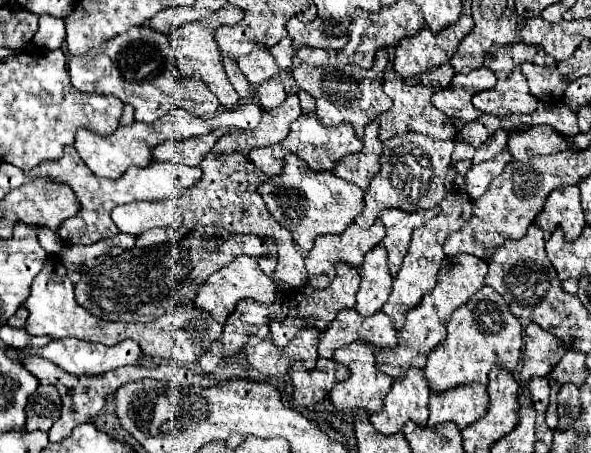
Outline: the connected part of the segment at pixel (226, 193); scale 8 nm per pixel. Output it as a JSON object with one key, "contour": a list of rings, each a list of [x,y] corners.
{"contour":[[[207,152],[201,162],[201,170],[203,170],[203,180],[185,196],[175,198],[171,202],[131,202],[131,204],[117,206],[111,212],[113,222],[121,232],[129,232],[135,236],[155,226],[167,226],[167,228],[185,226],[189,230],[199,226],[221,226],[237,234],[267,236],[267,238],[273,238],[277,248],[277,268],[273,272],[273,278],[289,284],[291,288],[305,286],[307,270],[305,270],[305,260],[303,260],[303,254],[299,252],[299,246],[295,246],[291,232],[279,226],[275,218],[271,218],[271,212],[267,210],[263,198],[255,192],[255,188],[261,182],[265,182],[267,176],[261,170],[257,170],[255,164],[241,152],[225,152],[225,154]]]}

